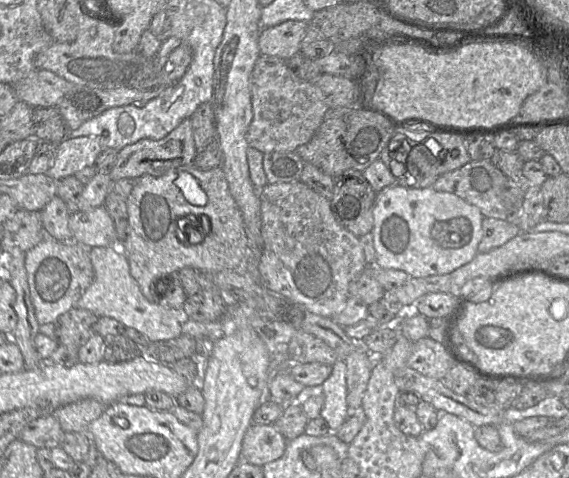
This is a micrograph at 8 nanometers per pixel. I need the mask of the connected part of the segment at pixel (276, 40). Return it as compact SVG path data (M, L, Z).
M288 20L279 25L262 29L259 34L261 55L288 60L300 52L301 41L309 23Z

